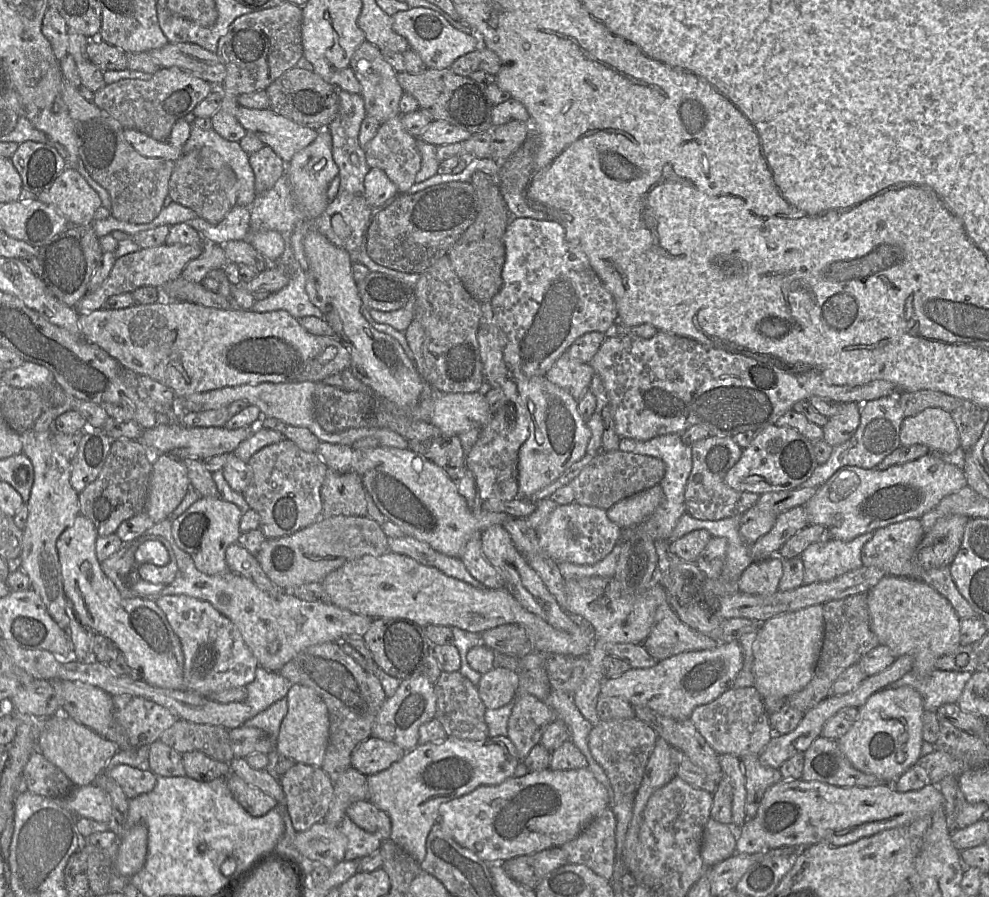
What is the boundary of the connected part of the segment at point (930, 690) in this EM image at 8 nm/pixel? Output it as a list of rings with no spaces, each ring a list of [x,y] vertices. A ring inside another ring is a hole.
[[[935,669],[923,677],[910,670],[888,687],[897,688],[909,685],[915,688],[923,698],[924,709],[935,712],[939,706],[945,703],[957,703],[971,676],[970,672]]]

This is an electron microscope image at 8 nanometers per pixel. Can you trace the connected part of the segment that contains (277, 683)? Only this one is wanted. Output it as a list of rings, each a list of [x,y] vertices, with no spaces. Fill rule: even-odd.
[[[258,666],[254,680],[246,686],[247,698],[244,702],[253,709],[254,715],[257,715],[286,697],[292,685],[293,683],[279,672]]]

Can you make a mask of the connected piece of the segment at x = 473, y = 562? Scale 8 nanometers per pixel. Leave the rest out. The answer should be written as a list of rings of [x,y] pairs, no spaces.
[[[475,533],[462,550],[461,560],[470,574],[486,588],[504,588],[504,581],[495,567],[487,560],[481,548],[480,533]]]

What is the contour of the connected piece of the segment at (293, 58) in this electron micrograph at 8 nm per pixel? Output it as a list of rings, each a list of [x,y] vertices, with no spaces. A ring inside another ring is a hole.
[[[285,1],[278,6],[238,17],[220,38],[216,54],[226,67],[226,77],[218,87],[222,102],[219,111],[211,117],[211,125],[221,137],[239,142],[247,132],[236,118],[240,95],[266,90],[284,72],[296,67],[304,56],[302,22],[302,7]]]

